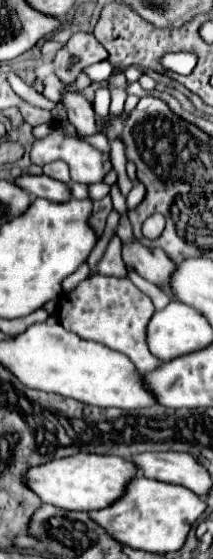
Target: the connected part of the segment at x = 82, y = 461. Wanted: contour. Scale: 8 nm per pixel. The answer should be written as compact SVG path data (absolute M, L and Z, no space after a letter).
M75 454L31 468L25 474L25 482L35 494L39 494L45 504L53 504L61 510L91 512L101 510L103 506L111 506L111 502L115 502L115 498L123 494L123 486L127 486L127 482L131 482L137 472L139 468L131 460L123 460L119 456Z

